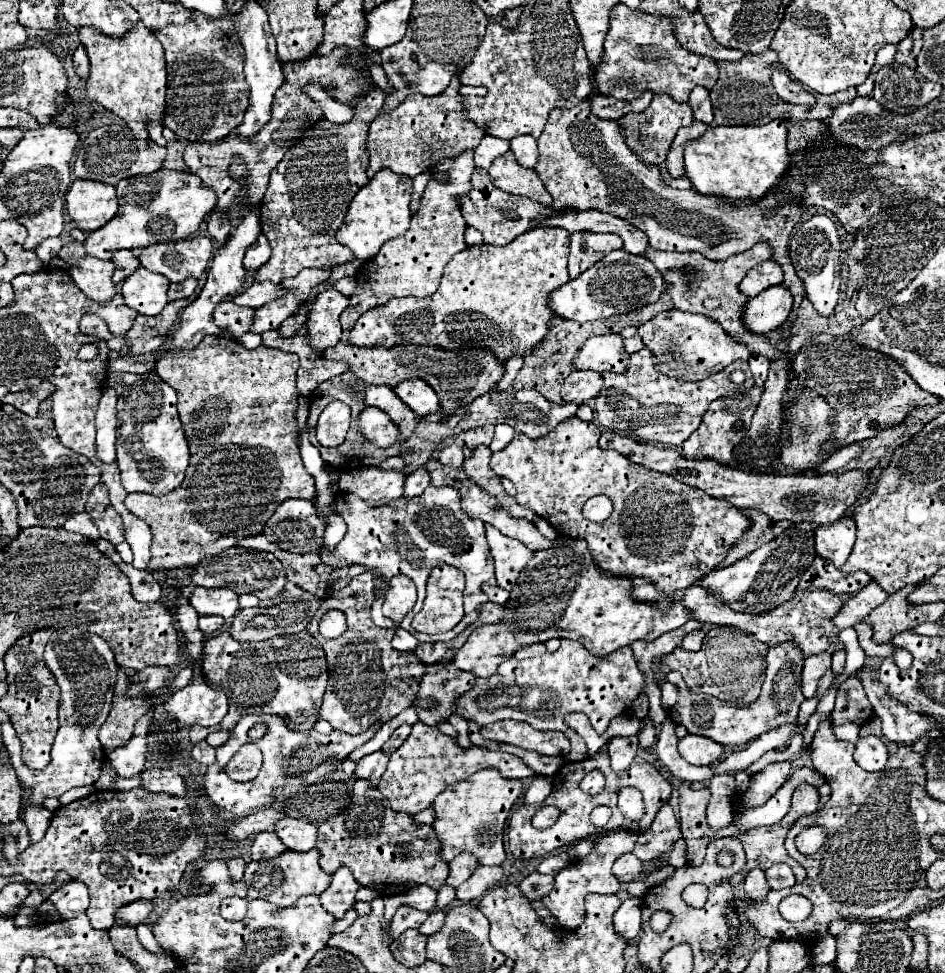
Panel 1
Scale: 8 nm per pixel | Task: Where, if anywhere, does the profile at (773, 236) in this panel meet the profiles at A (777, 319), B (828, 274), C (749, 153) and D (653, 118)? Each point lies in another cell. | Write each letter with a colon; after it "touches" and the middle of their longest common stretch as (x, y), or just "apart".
A: touches (792, 295)
B: touches (792, 265)
C: touches (702, 194)
D: touches (647, 162)

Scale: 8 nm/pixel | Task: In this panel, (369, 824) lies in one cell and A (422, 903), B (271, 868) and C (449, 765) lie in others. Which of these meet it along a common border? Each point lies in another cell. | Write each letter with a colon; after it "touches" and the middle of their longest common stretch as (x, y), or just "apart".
A: touches (429, 885)
B: touches (320, 865)
C: touches (390, 805)

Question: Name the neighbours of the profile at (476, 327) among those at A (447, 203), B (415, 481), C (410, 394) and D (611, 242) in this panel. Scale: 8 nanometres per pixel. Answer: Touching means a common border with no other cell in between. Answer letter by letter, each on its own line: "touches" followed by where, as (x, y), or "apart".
A: touches (411, 296)
B: apart
C: apart
D: touches (567, 257)

